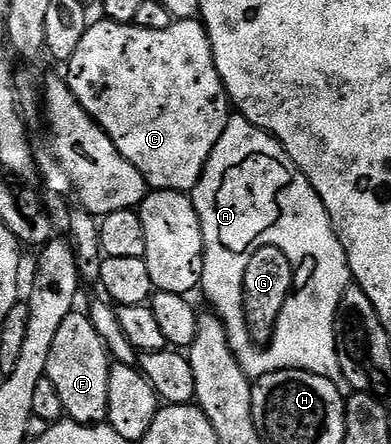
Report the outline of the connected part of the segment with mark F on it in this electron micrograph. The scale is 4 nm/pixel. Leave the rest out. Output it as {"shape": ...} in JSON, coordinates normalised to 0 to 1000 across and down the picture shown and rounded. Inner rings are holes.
{"shape":[[[187,700],[166,709],[166,727],[146,743],[136,782],[125,791],[120,851],[136,863],[156,899],[166,939],[202,955],[243,957],[271,950],[279,926],[279,836],[289,813],[274,775],[248,755],[220,703]]]}

